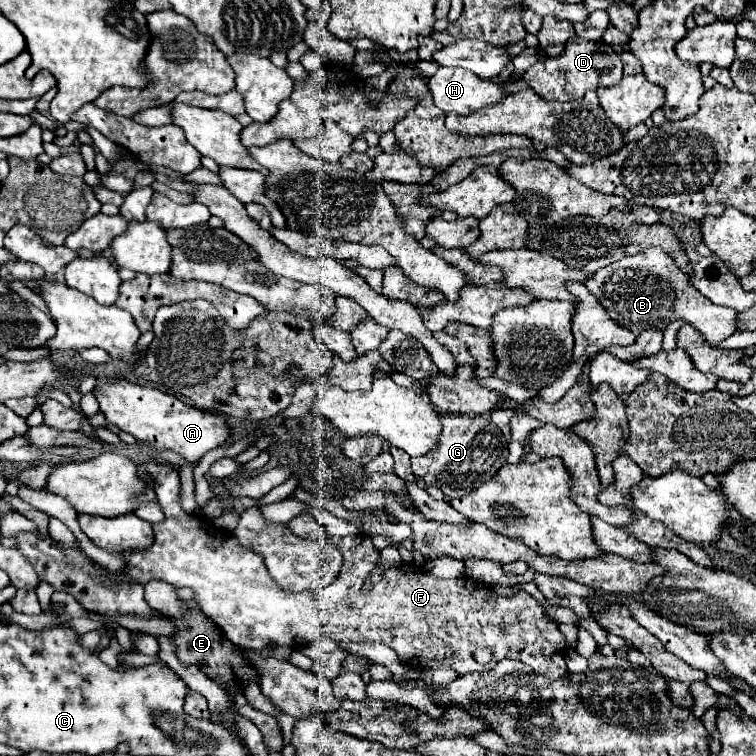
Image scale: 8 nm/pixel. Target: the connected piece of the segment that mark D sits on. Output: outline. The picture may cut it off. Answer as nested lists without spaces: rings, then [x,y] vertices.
[[[575,35],[569,39],[563,55],[537,61],[525,71],[523,81],[545,101],[577,101],[583,99],[589,89],[617,85],[621,81],[621,59],[611,45],[603,41],[585,41]]]

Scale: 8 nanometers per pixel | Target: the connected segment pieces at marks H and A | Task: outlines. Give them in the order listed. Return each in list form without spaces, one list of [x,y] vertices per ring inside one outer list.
[[[439,67],[439,71],[429,77],[427,85],[435,105],[445,113],[455,111],[459,115],[467,115],[505,97],[495,81],[477,79],[477,75],[465,69]]]
[[[113,379],[93,389],[99,409],[109,423],[115,423],[121,431],[131,433],[137,441],[147,441],[159,449],[173,449],[189,463],[197,463],[209,449],[223,445],[231,431],[225,421],[205,409],[189,407],[173,395],[167,395],[155,387],[143,387],[125,379]]]

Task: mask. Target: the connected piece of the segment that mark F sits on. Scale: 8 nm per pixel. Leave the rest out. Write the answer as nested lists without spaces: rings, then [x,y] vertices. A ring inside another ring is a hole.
[[[149,461],[149,463],[141,463],[139,471],[149,473],[153,475],[153,479],[157,479],[155,493],[165,519],[159,523],[153,523],[151,547],[141,551],[119,553],[127,561],[127,567],[123,569],[123,573],[129,575],[131,579],[137,579],[137,583],[141,585],[145,585],[147,581],[159,579],[175,587],[191,587],[205,615],[211,617],[225,631],[225,637],[231,639],[237,647],[247,647],[255,651],[263,651],[271,645],[303,649],[307,645],[313,645],[321,637],[329,637],[333,641],[343,641],[343,643],[351,643],[351,641],[383,643],[395,649],[403,665],[415,671],[451,667],[459,675],[463,675],[467,671],[487,671],[495,667],[503,657],[511,657],[531,665],[535,673],[551,681],[557,681],[568,674],[565,663],[567,653],[565,637],[561,635],[559,627],[553,621],[549,621],[549,617],[543,613],[543,607],[523,589],[515,591],[509,597],[501,597],[491,587],[485,587],[469,577],[437,579],[431,573],[427,573],[427,569],[405,563],[399,569],[389,569],[377,587],[373,587],[371,591],[364,591],[363,585],[375,567],[380,551],[371,543],[369,535],[353,535],[353,537],[331,537],[333,543],[343,553],[343,567],[341,567],[339,579],[335,579],[331,585],[319,591],[289,593],[281,587],[275,587],[273,577],[269,575],[261,555],[239,547],[237,541],[229,537],[229,533],[219,533],[217,529],[213,529],[213,525],[207,525],[205,521],[197,521],[195,513],[187,513],[181,507],[181,481],[179,481],[177,469],[163,467],[155,461]],[[477,649],[491,651],[489,663],[479,663],[475,659]]]

